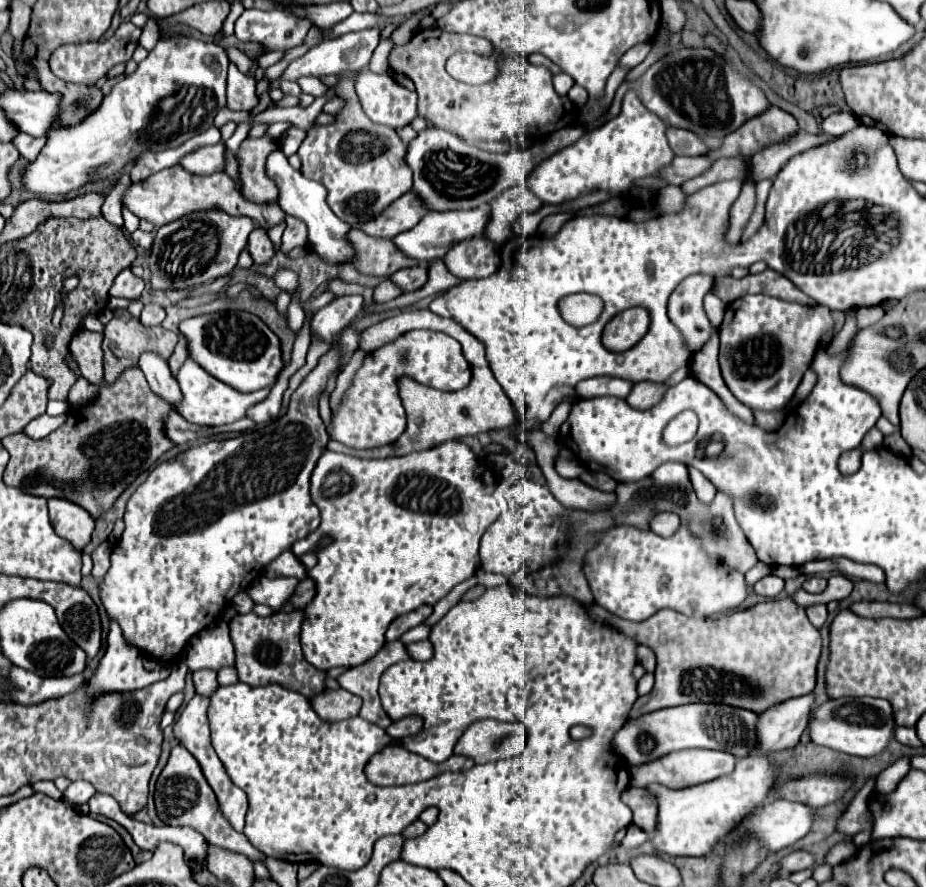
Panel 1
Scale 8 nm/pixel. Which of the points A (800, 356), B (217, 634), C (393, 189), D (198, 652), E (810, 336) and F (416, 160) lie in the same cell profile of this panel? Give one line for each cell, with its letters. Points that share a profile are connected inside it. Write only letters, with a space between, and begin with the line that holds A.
A E
B D
C
F

